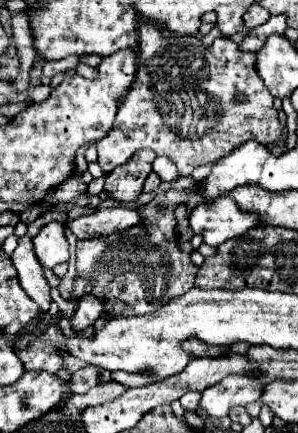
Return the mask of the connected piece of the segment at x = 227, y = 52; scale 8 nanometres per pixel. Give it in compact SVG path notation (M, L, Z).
M147 21L139 25L139 37L141 45L135 83L119 101L119 111L111 135L97 143L99 165L105 173L125 163L135 151L151 149L157 155L165 155L175 161L181 175L191 175L195 167L219 161L223 155L227 155L227 151L233 151L247 139L259 141L263 145L279 141L282 126L278 111L273 107L273 95L267 91L255 71L255 53L239 51L239 45L225 37L215 39L211 47L201 45L199 37L173 39L173 35L163 35L159 27Z

